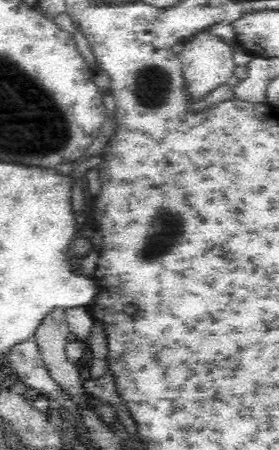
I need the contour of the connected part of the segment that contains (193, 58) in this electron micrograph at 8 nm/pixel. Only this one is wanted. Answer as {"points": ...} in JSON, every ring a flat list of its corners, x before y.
{"points":[[208,31,196,32,184,40,184,49,179,54,179,61,182,64,183,76,190,96,194,99,202,99,210,91,226,84,237,66,233,61,234,50,228,41]]}

